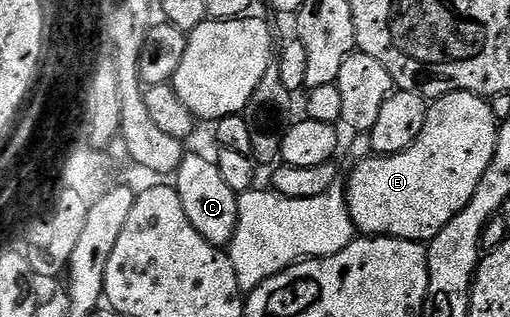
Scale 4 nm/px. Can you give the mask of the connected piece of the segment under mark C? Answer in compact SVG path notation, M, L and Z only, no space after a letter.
M193 152L186 153L180 168L175 175L175 189L179 200L183 204L183 212L187 212L187 220L207 240L218 248L228 247L229 242L235 236L237 227L237 199L238 194L231 192L231 188L223 181L217 164Z

